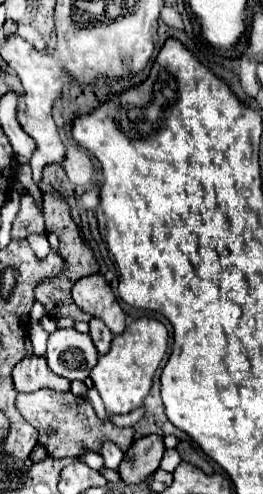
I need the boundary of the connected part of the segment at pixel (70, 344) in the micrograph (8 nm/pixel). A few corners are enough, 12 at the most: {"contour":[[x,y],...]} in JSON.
{"contour":[[75,328],[47,340],[47,364],[61,378],[85,380],[99,354]]}

